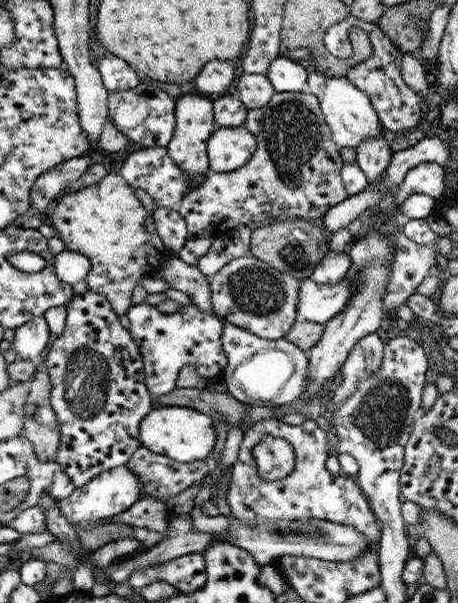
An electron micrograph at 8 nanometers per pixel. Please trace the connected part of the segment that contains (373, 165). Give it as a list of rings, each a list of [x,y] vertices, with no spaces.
[[[385,137],[366,139],[366,141],[362,141],[362,145],[358,145],[357,162],[366,174],[369,185],[377,182],[382,177],[392,156],[390,143]]]

